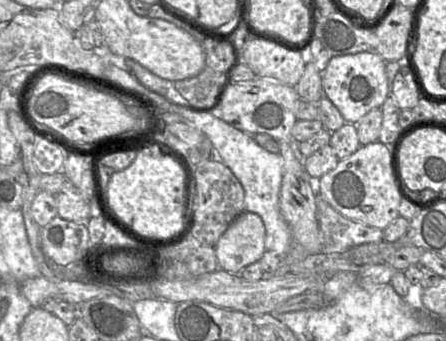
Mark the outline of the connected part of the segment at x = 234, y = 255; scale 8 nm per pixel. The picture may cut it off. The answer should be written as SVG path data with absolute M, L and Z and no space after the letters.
M253 212L241 213L214 245L219 268L239 274L245 267L258 262L266 252L265 237L261 217Z

